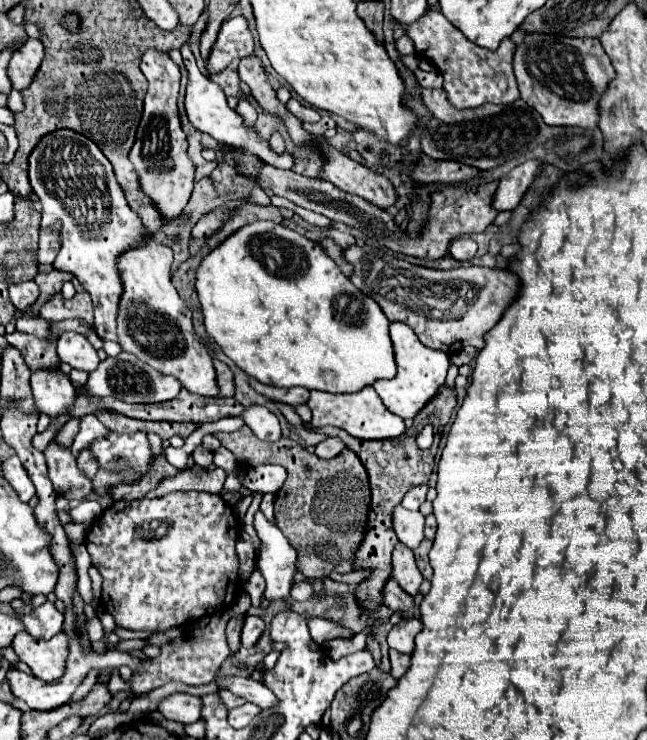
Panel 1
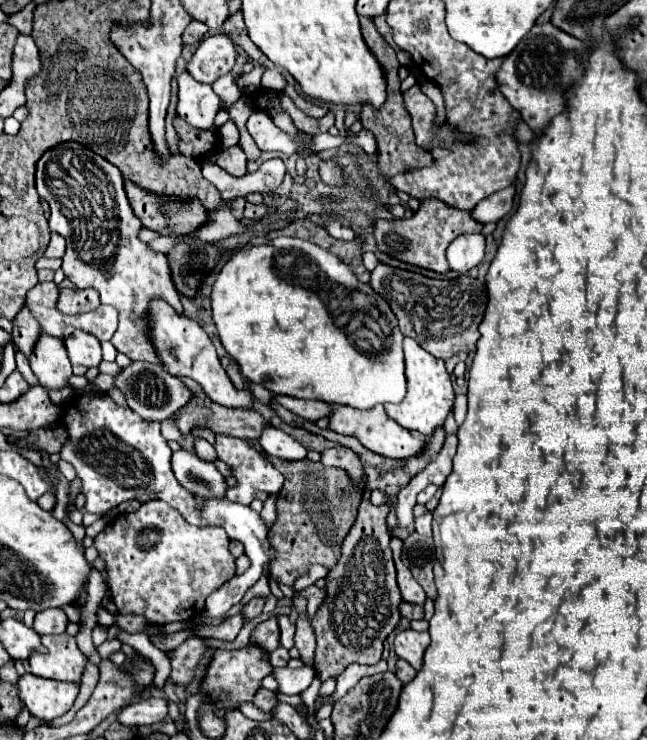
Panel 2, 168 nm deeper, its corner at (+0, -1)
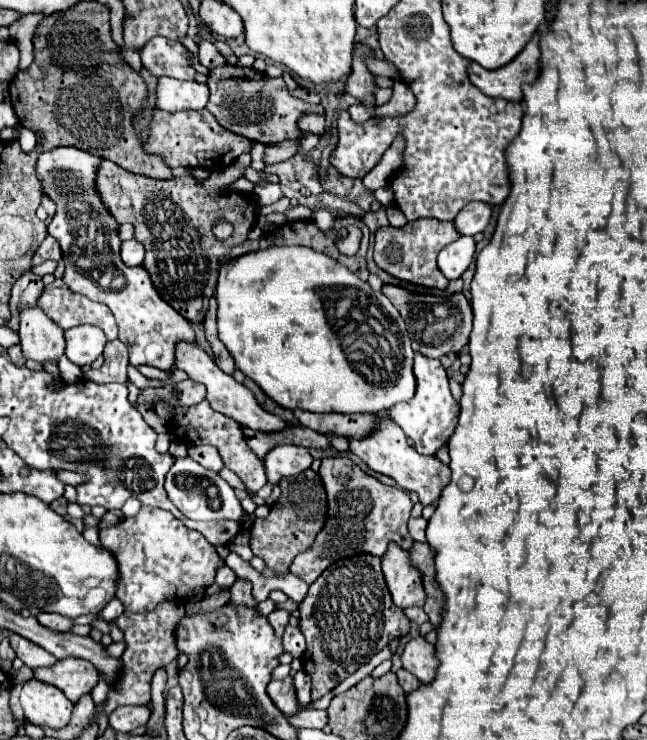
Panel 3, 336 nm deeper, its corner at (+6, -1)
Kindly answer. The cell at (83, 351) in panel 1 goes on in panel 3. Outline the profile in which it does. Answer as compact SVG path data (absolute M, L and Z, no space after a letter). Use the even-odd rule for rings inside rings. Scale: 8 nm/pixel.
M78 325L66 329L64 339L66 339L64 349L66 357L80 367L92 365L102 355L106 345L106 335L96 325Z

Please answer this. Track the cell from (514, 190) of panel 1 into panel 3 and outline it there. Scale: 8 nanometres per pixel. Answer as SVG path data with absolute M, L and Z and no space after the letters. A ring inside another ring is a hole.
M472 201L464 209L460 209L460 213L454 219L454 227L460 235L474 237L476 233L482 233L486 229L490 217L492 217L492 207L490 205Z

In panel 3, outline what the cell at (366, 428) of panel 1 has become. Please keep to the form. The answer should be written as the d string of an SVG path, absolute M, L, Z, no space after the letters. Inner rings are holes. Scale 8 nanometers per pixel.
M382 419L378 423L378 431L368 439L350 439L350 451L358 455L370 469L392 477L398 487L406 491L416 491L422 505L432 505L434 501L438 501L442 489L450 483L450 467L436 457L420 455L414 447L410 447L404 431L396 423L392 423L392 419Z

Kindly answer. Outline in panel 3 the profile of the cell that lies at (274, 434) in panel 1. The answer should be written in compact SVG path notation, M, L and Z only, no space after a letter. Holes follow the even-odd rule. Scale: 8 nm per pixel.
M280 445L280 447L272 449L264 461L264 467L268 471L268 483L256 495L266 499L272 493L274 485L278 485L280 479L298 475L298 473L310 469L310 465L312 465L312 455L308 453L306 447Z

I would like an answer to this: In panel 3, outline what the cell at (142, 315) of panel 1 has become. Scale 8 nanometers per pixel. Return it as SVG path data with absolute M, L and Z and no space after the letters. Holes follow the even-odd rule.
M178 343L178 347L176 347L176 367L184 369L190 379L196 379L196 383L202 383L208 389L206 399L208 399L208 403L210 403L210 407L214 411L234 419L242 427L248 427L248 429L254 429L254 431L262 431L262 433L276 433L276 431L288 427L288 423L284 423L280 417L264 411L258 405L258 401L252 395L252 391L248 391L242 383L234 381L232 375L226 375L224 371L220 371L218 365L198 347L198 343Z

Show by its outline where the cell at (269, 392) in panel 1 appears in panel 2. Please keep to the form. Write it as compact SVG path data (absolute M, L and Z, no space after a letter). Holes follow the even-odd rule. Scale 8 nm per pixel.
M274 395L276 403L286 407L288 411L300 415L302 419L316 421L320 417L326 417L330 413L330 407L324 401L308 401L308 399L294 399L288 395Z

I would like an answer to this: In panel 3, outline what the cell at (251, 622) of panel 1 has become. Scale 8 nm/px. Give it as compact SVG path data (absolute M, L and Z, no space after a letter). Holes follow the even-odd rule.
M276 609L276 611L272 611L268 615L268 621L274 627L274 631L276 631L278 637L284 633L284 627L286 627L288 619L290 619L290 611L286 611L286 609Z

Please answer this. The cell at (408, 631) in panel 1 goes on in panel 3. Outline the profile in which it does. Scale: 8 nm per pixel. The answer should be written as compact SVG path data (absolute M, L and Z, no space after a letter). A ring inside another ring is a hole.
M430 631L426 639L422 637L412 639L402 653L404 669L420 677L422 683L430 683L436 677L436 667L440 665L434 653L434 643L436 643L436 631Z

